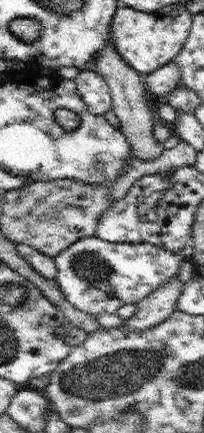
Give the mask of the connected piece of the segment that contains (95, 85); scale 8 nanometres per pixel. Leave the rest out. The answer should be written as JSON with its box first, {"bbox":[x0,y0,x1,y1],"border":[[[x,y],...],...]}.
{"bbox":[73,68,112,115],"border":[[[92,68],[80,70],[73,80],[77,85],[78,93],[88,106],[88,111],[102,115],[112,109],[108,84],[96,70]]]}

